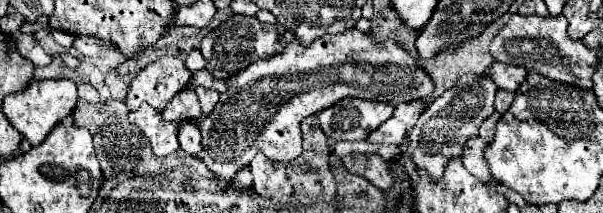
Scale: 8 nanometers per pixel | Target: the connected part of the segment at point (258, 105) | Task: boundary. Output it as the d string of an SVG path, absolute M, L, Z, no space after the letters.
M348 29L340 35L324 35L310 45L300 45L296 39L290 41L282 53L274 53L268 59L254 61L248 69L234 73L226 79L228 91L220 95L218 105L208 117L200 119L202 131L202 151L200 159L208 165L208 169L216 175L220 187L226 187L236 171L248 165L258 151L262 151L268 159L274 161L292 161L302 153L302 135L300 135L300 121L308 115L334 105L344 97L362 97L372 101L386 101L392 105L398 103L412 103L432 93L432 81L428 75L412 63L408 51L394 43L390 37L386 43L378 45L368 33L358 29Z

